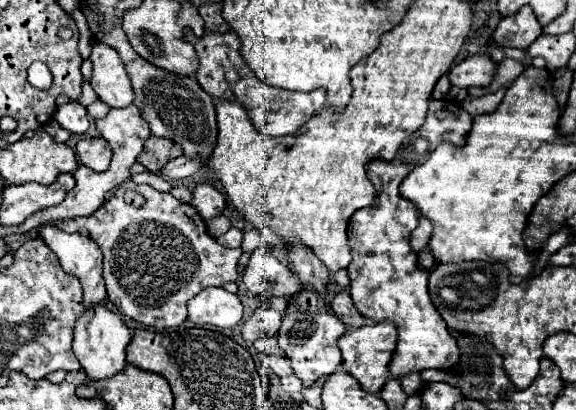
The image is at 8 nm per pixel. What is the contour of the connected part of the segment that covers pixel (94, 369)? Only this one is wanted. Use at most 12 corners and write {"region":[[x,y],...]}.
{"region":[[109,308],[85,312],[73,352],[91,380],[119,374],[131,332]]}

